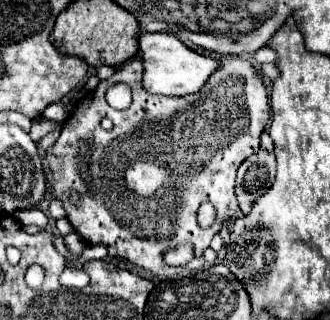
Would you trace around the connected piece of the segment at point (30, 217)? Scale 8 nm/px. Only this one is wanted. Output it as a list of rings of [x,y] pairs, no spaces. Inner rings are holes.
[[[30,208],[30,210],[16,210],[16,218],[20,220],[20,224],[36,224],[40,228],[46,228],[46,214],[38,208]]]

